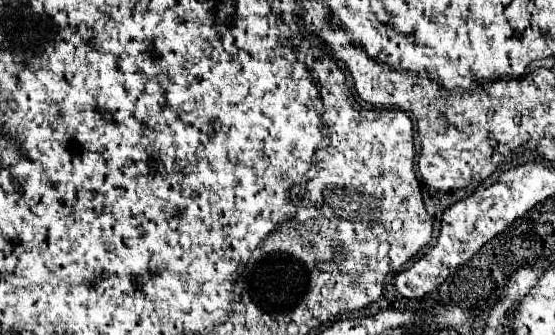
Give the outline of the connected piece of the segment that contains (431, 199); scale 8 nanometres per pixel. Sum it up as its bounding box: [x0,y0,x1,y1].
[422,187,470,219]

